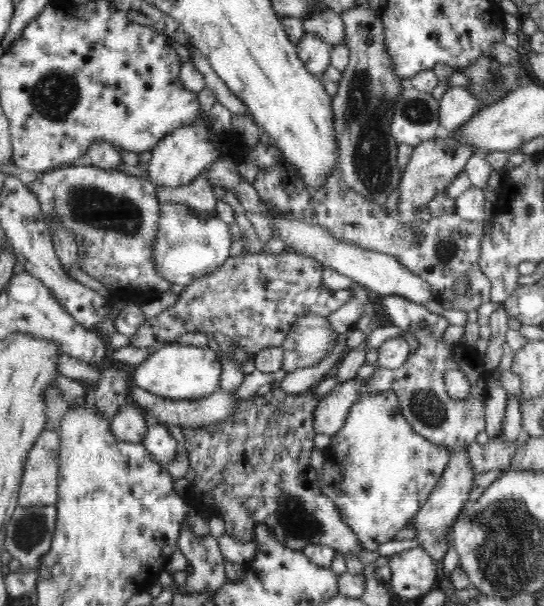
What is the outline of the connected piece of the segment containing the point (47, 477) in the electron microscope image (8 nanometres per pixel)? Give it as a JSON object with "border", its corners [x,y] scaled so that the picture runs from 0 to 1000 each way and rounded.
{"border":[[[83,710],[55,741],[33,814],[35,840],[51,835],[101,833],[107,827],[110,728],[107,713]]]}

